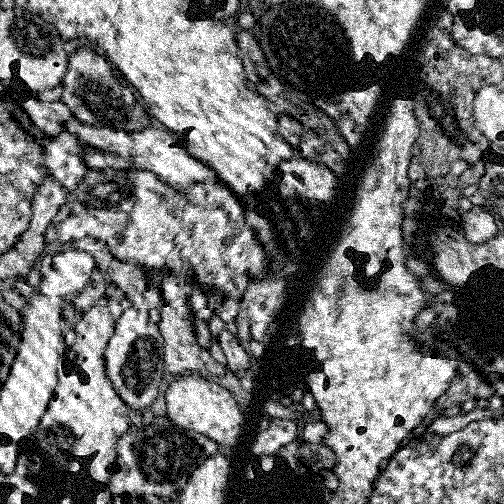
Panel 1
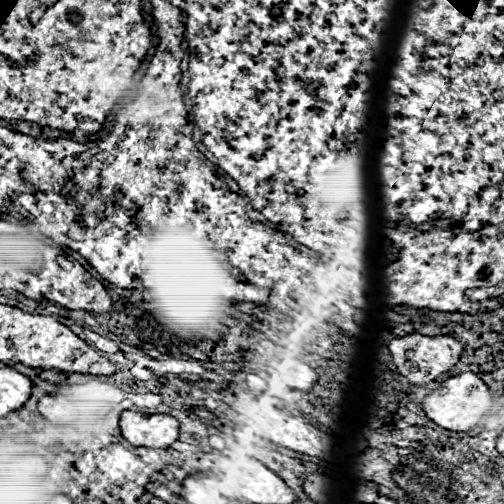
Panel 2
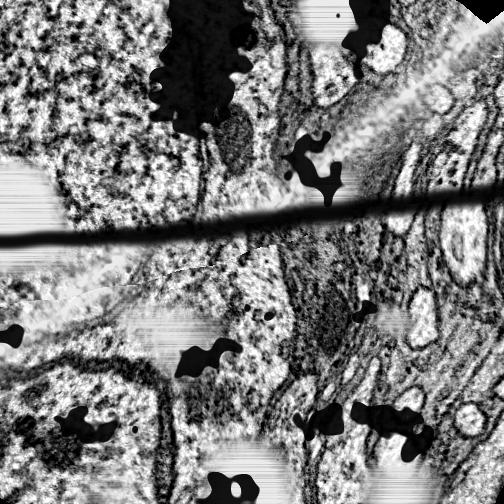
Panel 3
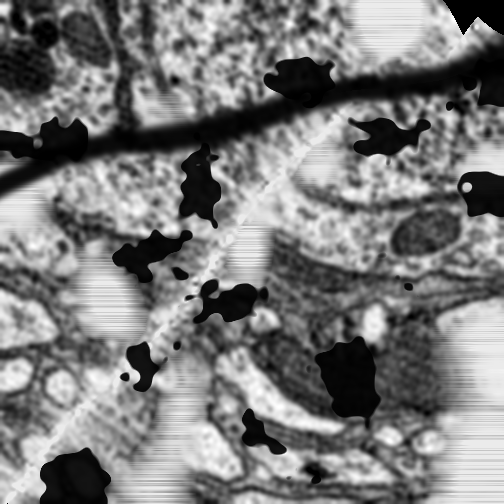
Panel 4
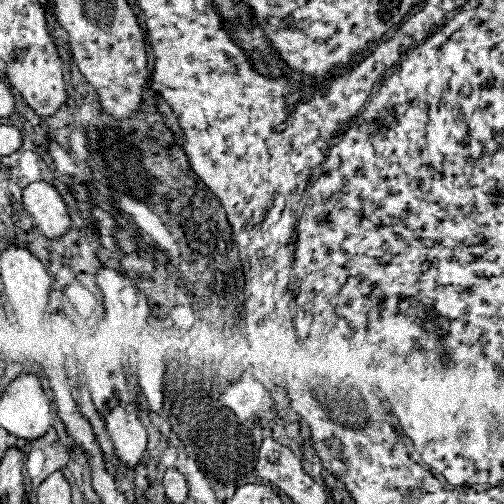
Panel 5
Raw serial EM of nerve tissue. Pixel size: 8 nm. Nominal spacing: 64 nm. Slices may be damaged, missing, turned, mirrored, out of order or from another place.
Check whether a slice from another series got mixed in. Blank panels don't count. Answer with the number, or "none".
1

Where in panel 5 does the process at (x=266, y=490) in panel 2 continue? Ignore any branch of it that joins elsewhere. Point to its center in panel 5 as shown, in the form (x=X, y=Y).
(x=23, y=275)

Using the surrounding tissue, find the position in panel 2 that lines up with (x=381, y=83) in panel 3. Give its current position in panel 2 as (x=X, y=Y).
(x=407, y=400)

